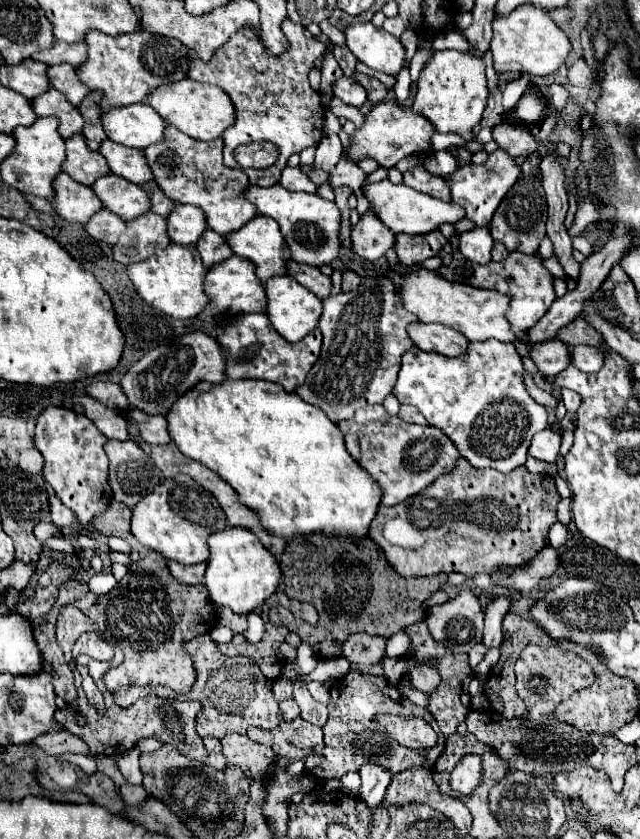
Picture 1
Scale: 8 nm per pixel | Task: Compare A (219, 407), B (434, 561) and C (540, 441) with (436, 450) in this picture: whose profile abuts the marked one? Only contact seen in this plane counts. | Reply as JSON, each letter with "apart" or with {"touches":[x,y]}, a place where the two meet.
{"A":{"touches":[372,477]},"B":{"touches":[424,488]},"C":"apart"}

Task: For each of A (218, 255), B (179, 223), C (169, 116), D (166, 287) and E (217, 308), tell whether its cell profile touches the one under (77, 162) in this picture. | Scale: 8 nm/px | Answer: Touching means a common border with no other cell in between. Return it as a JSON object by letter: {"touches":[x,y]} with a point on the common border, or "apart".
{"A":"apart","B":"apart","C":"apart","D":"apart","E":"apart"}

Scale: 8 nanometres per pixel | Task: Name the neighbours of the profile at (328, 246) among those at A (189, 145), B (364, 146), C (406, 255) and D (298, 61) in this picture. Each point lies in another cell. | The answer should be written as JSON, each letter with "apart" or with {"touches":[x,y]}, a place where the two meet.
{"A":{"touches":[249,200]},"B":"apart","C":"apart","D":{"touches":[263,186]}}

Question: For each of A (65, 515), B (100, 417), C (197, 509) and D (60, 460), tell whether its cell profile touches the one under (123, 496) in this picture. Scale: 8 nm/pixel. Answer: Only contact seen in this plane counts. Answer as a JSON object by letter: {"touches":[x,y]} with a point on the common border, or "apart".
{"A":"apart","B":{"touches":[122,440]},"C":{"touches":[147,493]},"D":{"touches":[108,469]}}

